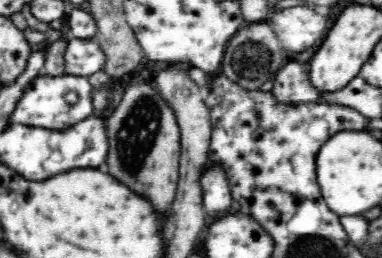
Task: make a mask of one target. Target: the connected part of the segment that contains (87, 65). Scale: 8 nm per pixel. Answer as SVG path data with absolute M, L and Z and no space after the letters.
M70 38L63 53L66 75L87 77L103 72L106 65L105 54L95 38L91 41Z

